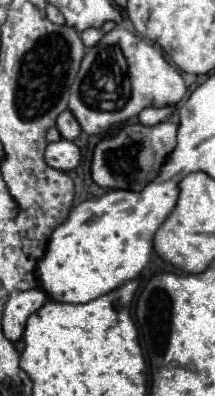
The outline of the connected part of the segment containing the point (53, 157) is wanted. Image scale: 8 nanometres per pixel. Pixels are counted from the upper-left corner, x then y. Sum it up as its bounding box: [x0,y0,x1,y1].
[45,140,81,172]

